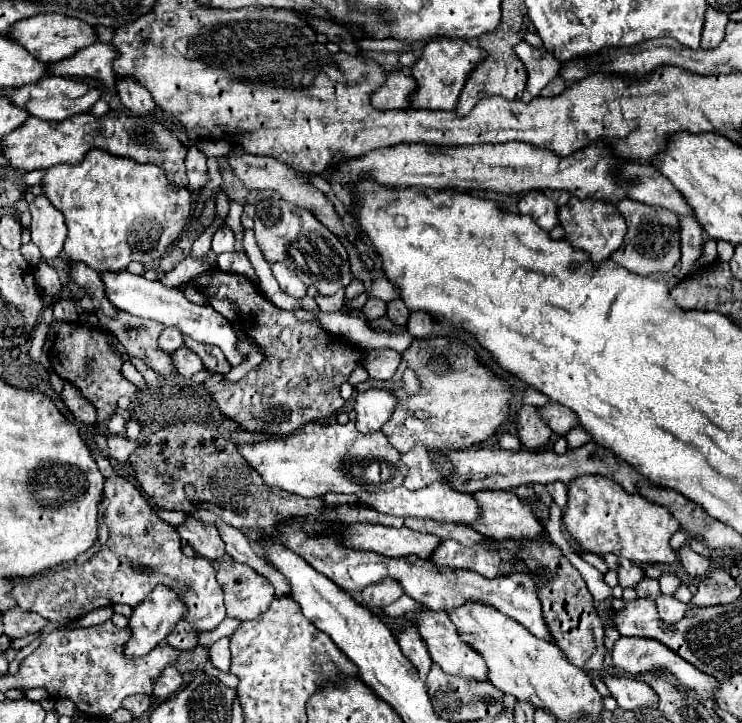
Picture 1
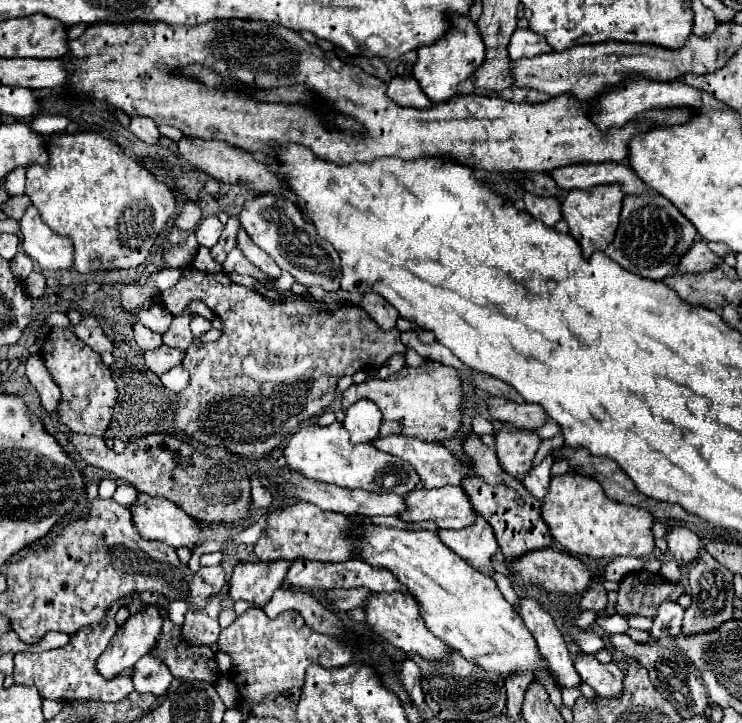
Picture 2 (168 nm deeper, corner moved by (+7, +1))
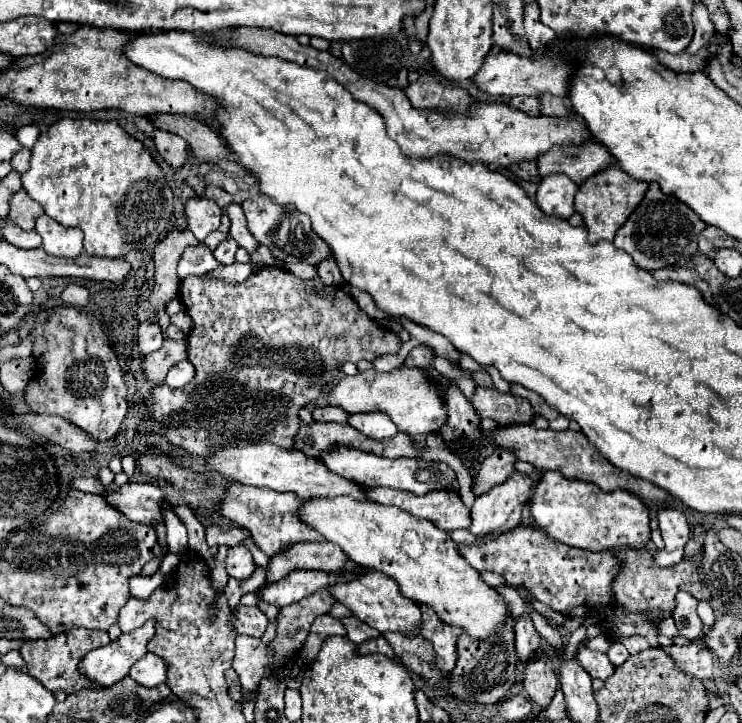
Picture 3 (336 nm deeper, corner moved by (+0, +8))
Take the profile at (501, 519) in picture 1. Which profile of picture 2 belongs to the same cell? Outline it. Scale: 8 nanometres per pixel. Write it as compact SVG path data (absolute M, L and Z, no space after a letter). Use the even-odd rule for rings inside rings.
M460 486L412 490L406 494L406 504L406 512L400 514L406 522L434 520L438 528L454 530L462 530L476 522L476 510L472 510L472 502Z

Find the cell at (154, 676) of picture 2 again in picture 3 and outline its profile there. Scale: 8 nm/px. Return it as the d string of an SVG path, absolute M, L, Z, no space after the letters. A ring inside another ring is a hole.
M145 653L129 671L129 677L135 679L139 685L157 687L167 679L167 665L153 653Z

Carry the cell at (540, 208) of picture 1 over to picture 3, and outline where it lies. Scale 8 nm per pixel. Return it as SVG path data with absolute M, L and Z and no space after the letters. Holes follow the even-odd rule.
M555 173L555 175L547 175L541 179L535 197L543 213L569 219L575 213L573 197L577 191L579 191L577 183L573 183L563 173Z

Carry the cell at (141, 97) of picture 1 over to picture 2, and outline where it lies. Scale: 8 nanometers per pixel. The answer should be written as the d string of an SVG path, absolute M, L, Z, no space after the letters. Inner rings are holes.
M130 116L130 130L144 142L148 144L158 144L160 142L160 132L158 126L152 122L152 118L148 116Z

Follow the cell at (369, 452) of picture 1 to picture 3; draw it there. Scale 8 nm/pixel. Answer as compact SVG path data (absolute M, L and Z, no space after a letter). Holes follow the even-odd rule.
M335 447L329 453L321 455L323 463L337 475L357 481L363 487L389 487L399 491L411 491L413 495L425 495L427 491L439 489L457 489L457 473L441 461L427 461L423 457L399 457L399 459L383 459L373 453L365 453L349 447Z

